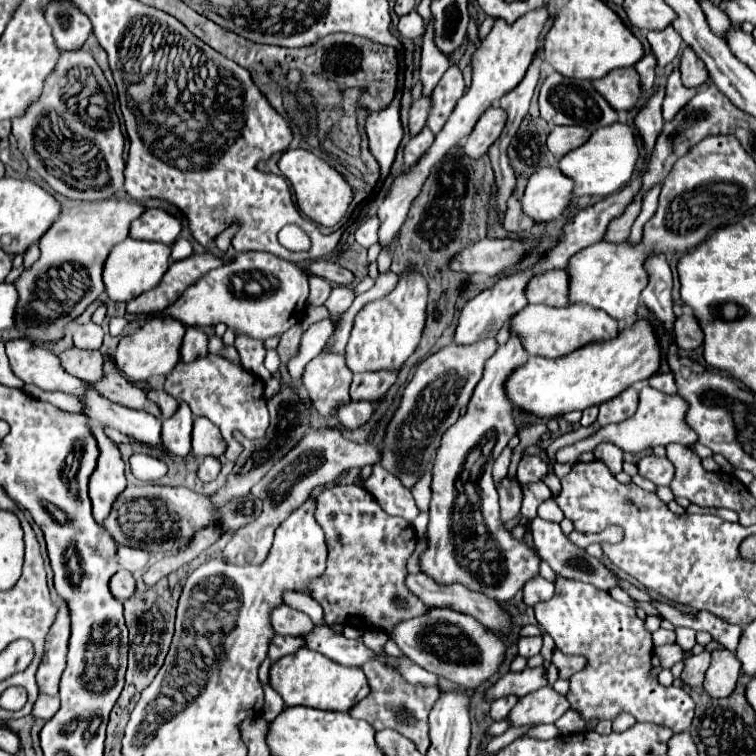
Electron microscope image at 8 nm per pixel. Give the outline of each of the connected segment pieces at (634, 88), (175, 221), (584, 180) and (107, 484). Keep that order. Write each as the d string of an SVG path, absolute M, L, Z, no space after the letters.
M632 67L616 69L602 79L592 81L594 89L612 105L616 111L630 111L638 103L642 89L640 89L640 75Z
M146 209L142 217L138 217L132 223L130 237L174 245L180 231L182 231L182 223L178 217L166 213L164 209Z
M614 123L610 127L602 127L594 131L592 137L582 147L564 155L558 167L564 175L576 181L576 187L574 187L576 197L582 197L582 195L606 197L616 193L630 181L636 169L636 161L638 161L638 139L634 135L634 129L626 123Z
M94 427L94 437L100 447L100 457L98 467L90 477L90 499L98 525L104 525L116 497L126 489L126 477L116 443L104 435L102 427Z

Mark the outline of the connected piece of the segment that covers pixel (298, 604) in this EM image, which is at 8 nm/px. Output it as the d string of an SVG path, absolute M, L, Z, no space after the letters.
M284 591L282 599L284 599L284 603L288 607L294 607L296 611L306 613L312 621L324 623L324 619L322 619L322 607L310 595L306 595L302 591Z

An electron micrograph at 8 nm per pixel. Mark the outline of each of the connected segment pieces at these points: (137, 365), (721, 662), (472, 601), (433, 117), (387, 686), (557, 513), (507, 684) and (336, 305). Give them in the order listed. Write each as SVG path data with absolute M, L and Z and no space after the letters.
M154 317L146 321L136 333L120 339L114 353L114 361L118 369L132 381L146 381L156 375L168 375L180 361L180 347L182 347L184 333L186 333L186 327L180 321L172 317L166 317L166 319Z
M716 649L712 651L712 663L706 671L704 679L704 691L710 697L728 697L738 681L740 675L740 661L736 655L728 649Z
M418 573L408 577L408 587L428 607L456 609L464 615L470 615L470 617L474 615L484 627L492 627L500 631L510 629L510 617L500 609L500 605L494 599L488 599L482 593L466 589L460 583L440 585L426 573Z
M450 65L450 69L442 75L440 83L432 91L432 105L430 105L430 115L428 115L426 125L434 133L438 133L444 127L458 99L464 95L464 87L466 85L462 79L462 71L458 69L458 65Z
M370 661L368 665L360 667L368 679L370 693L362 701L358 701L350 715L354 719L368 721L376 731L380 729L394 729L400 735L408 737L420 753L428 751L428 713L436 699L440 697L440 689L434 685L408 685L396 669L388 669L388 665L380 665L380 661Z
M552 498L544 501L538 507L537 515L544 520L556 523L560 523L564 518L563 512Z
M526 667L522 673L506 673L500 677L492 687L486 689L484 697L486 701L496 701L506 695L524 697L526 693L532 693L546 685L546 669L544 667Z
M334 285L332 287L332 293L326 301L326 307L328 311L332 311L336 317L342 315L354 301L354 287L352 285Z

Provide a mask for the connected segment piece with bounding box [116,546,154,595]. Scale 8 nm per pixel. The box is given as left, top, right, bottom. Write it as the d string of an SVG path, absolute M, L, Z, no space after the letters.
M120 546L118 547L118 557L116 557L116 561L118 561L120 569L128 571L128 573L134 577L134 581L136 581L136 591L134 591L132 595L136 595L138 591L146 591L146 589L154 587L154 585L144 585L142 581L142 574L146 571L146 561L148 561L148 553L144 553L144 550Z

